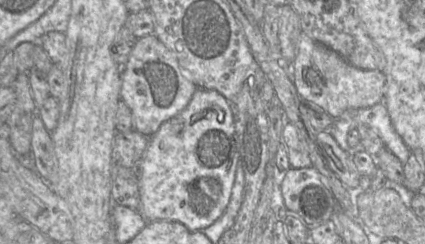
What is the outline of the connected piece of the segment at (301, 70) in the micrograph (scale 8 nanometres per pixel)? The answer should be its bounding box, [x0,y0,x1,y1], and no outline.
[292,31,387,119]

